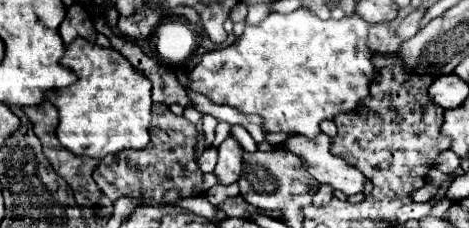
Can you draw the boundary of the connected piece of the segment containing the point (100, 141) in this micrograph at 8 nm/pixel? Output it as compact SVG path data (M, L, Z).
M75 38L61 58L79 80L65 90L49 92L49 102L59 108L59 142L77 156L105 158L121 150L143 150L149 144L151 122L151 82L123 54L97 46L85 38Z

